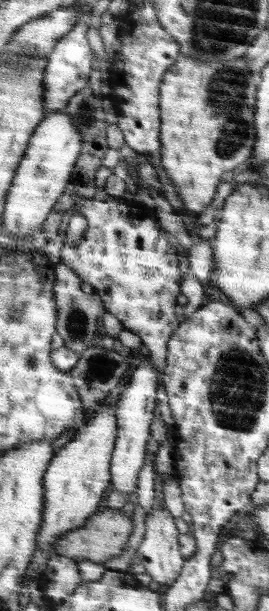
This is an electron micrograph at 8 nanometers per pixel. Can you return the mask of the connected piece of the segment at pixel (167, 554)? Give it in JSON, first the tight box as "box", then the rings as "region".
{"box":[137,507,186,590],"region":[[[166,507],[148,510],[145,517],[145,534],[142,543],[138,546],[137,556],[146,569],[147,581],[156,581],[162,590],[169,588],[176,581],[186,560],[180,553],[178,536],[174,517],[170,515]]]}

